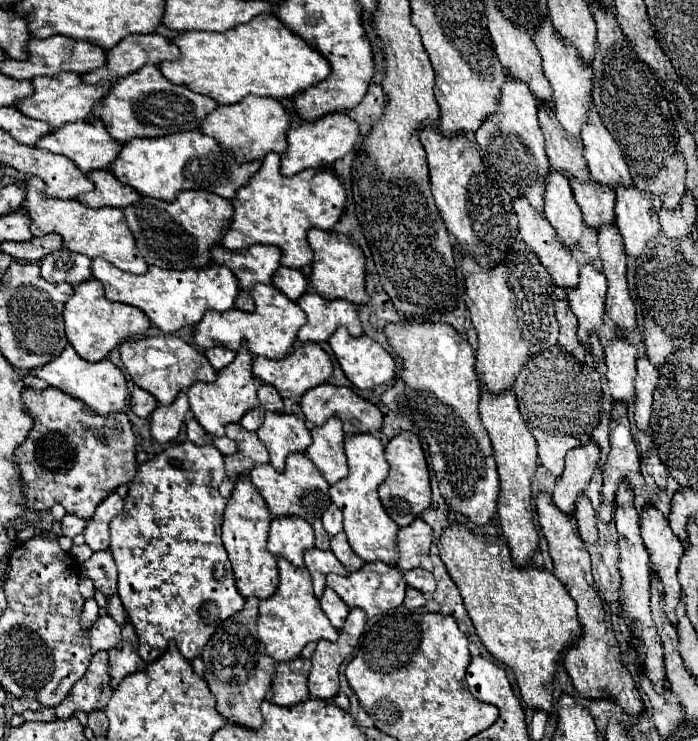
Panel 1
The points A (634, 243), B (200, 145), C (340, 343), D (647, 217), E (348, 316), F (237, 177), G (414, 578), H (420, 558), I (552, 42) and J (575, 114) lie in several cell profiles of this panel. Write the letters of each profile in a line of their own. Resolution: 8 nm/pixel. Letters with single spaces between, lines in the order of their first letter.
A D
B F
C
E
G
H
I J

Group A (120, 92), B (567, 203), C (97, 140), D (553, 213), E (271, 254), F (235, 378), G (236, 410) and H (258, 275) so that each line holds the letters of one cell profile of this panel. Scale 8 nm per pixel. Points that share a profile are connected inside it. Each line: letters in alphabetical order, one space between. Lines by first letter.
A
B D
C
E H
F G

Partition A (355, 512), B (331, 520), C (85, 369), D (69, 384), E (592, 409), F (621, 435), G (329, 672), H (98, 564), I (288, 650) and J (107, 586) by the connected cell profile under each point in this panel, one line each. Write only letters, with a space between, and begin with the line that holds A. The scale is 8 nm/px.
A
B
C D
E
F
G
H J
I

